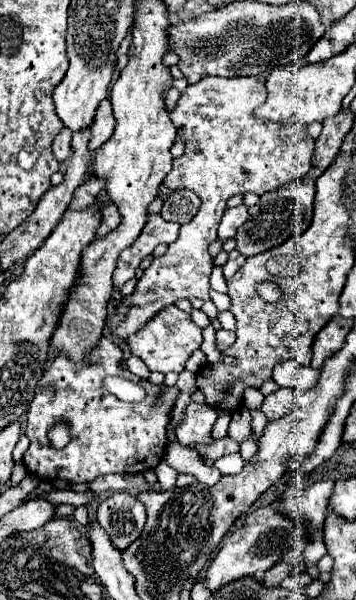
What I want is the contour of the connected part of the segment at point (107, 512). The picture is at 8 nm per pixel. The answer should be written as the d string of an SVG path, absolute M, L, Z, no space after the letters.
M118 492L98 506L98 524L120 550L136 540L146 524L146 508L134 494Z

